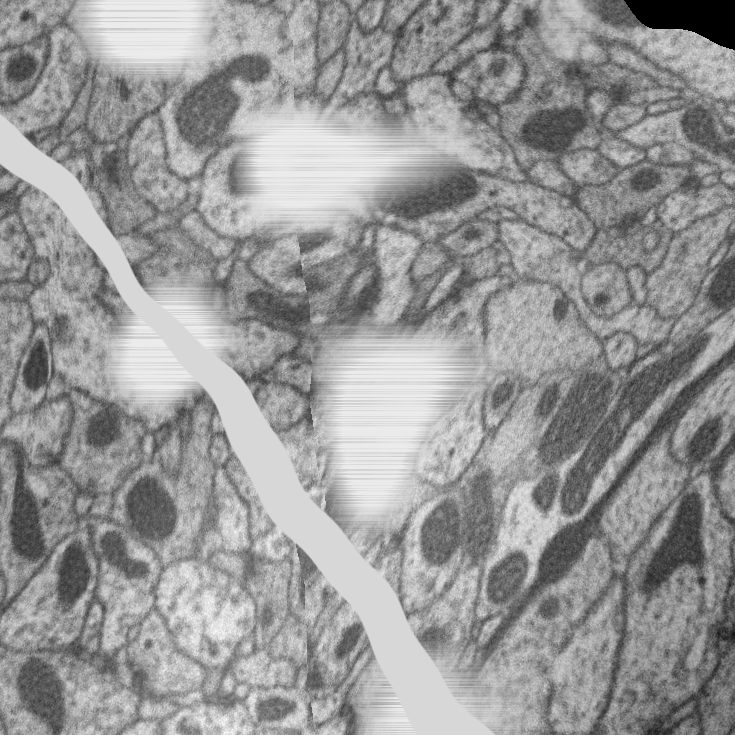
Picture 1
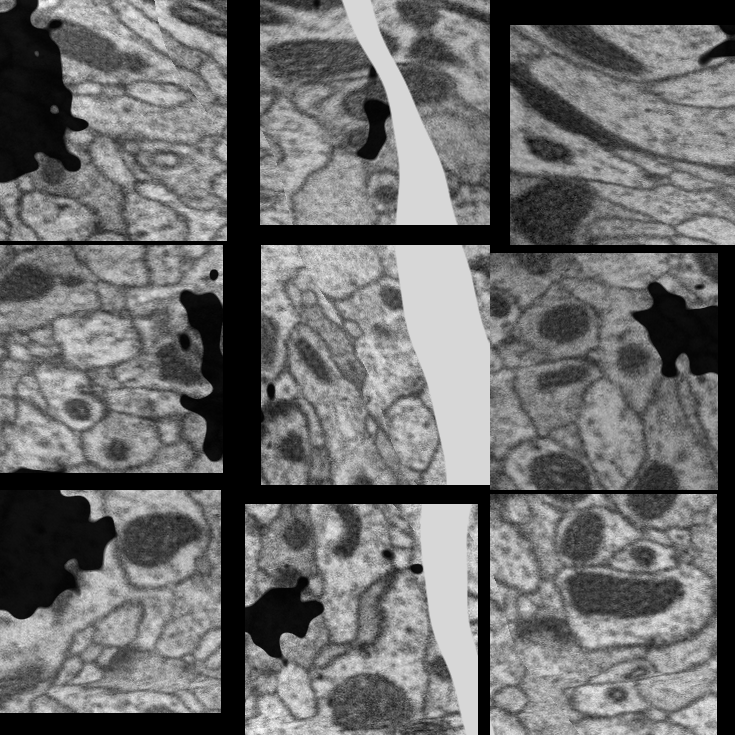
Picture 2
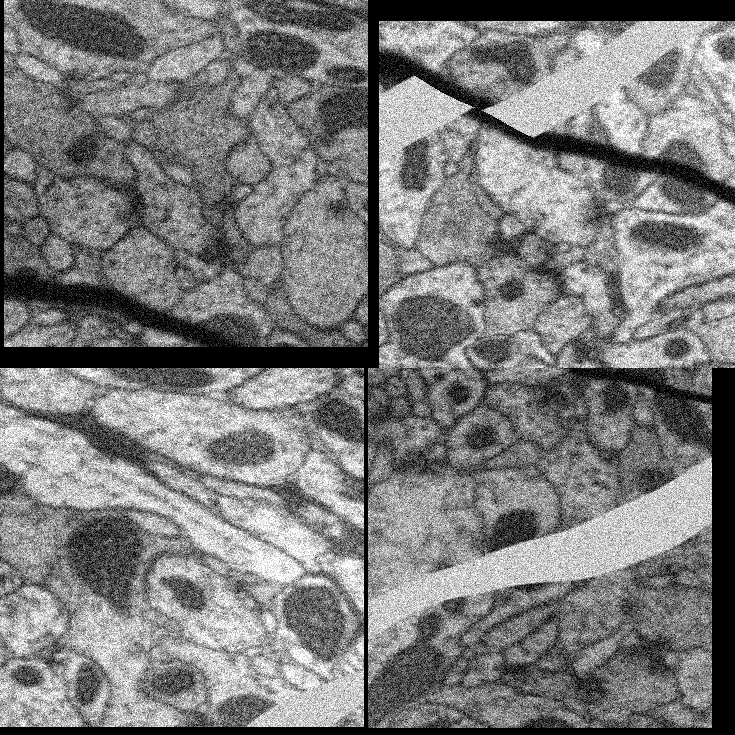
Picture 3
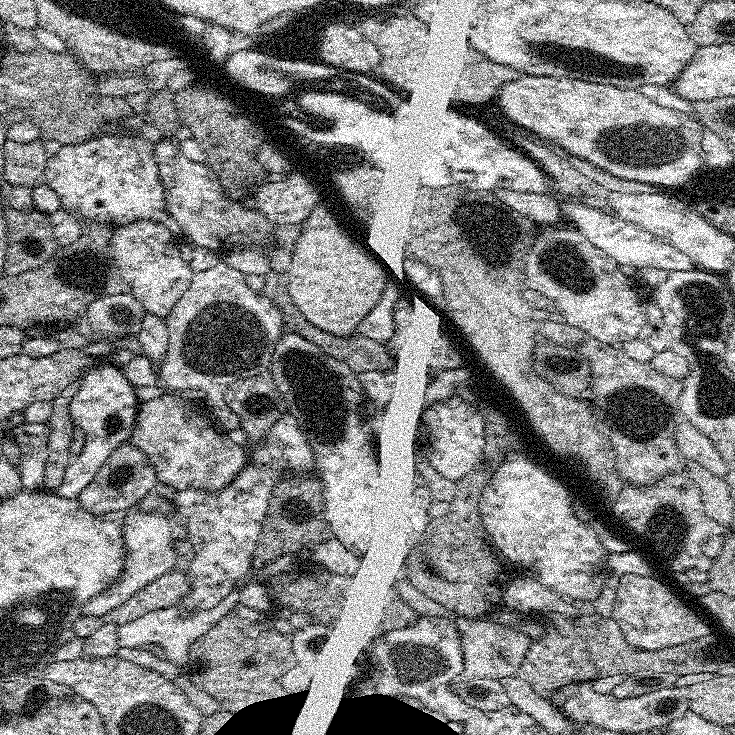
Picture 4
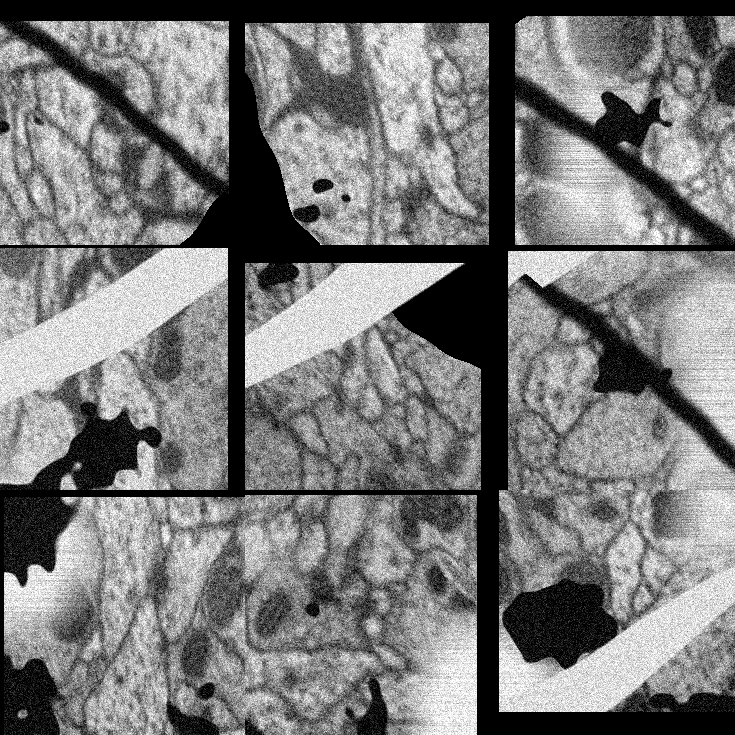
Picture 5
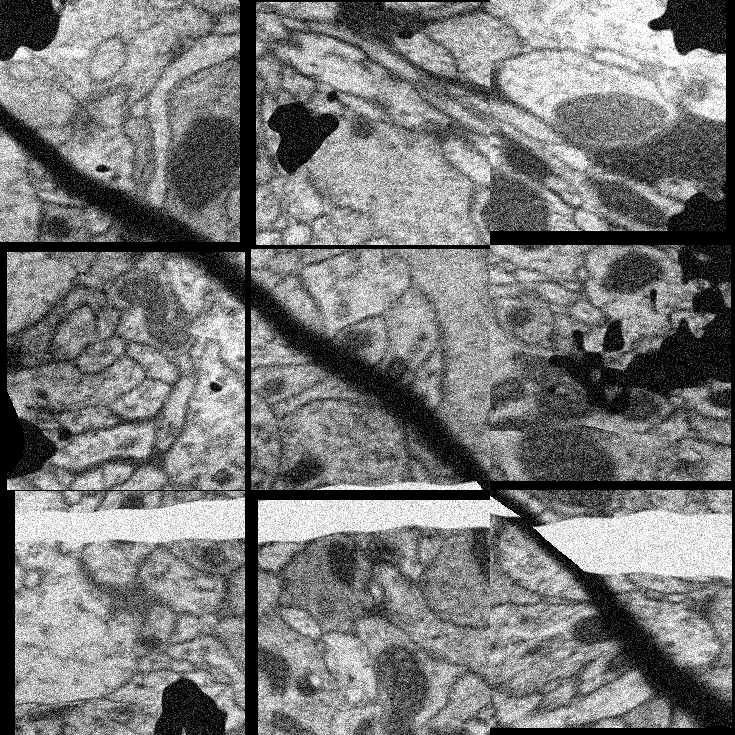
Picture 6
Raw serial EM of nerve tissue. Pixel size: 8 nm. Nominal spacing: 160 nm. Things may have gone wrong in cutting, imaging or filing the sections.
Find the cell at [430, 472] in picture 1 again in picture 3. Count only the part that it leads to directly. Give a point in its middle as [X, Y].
[33, 619]

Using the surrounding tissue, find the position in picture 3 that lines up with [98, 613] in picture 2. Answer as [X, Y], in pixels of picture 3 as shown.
[479, 624]

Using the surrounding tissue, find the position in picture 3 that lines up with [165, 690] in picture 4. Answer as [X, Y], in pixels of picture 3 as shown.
[559, 712]

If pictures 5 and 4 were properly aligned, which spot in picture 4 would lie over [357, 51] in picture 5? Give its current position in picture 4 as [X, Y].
[346, 75]

